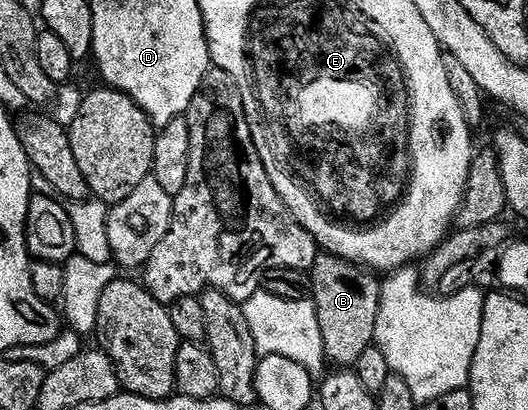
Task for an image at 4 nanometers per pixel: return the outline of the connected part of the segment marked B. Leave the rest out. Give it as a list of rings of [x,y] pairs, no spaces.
[[[333,252],[316,253],[313,261],[311,299],[318,312],[326,361],[336,369],[354,369],[366,348],[374,343],[382,281],[375,272],[344,260]]]

